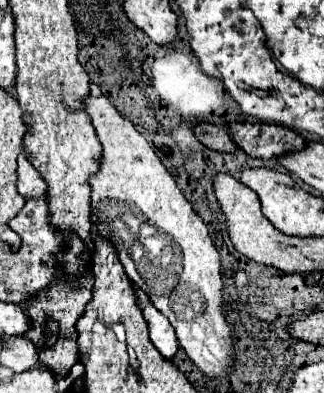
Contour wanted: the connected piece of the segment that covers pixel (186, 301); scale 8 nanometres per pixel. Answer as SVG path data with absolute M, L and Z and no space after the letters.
M88 95L84 99L84 109L102 145L100 169L88 179L92 187L90 219L94 229L114 245L126 275L132 277L132 281L144 293L148 293L156 309L168 317L168 321L176 329L178 343L184 347L184 351L194 361L194 365L208 377L226 375L232 367L234 339L230 335L232 329L224 317L224 301L222 301L224 283L220 275L220 255L208 235L204 221L186 201L172 175L166 171L160 157L150 147L150 143L134 129L134 125L126 117L118 113L118 109L110 103L108 97Z

